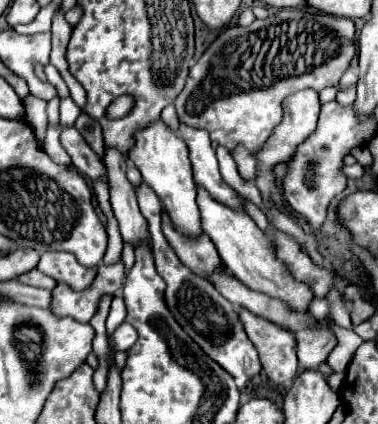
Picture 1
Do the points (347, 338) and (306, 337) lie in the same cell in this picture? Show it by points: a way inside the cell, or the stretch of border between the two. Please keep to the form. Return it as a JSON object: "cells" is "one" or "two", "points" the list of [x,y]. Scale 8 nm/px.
{"cells":"two","points":[[325,319],[338,340],[337,346],[331,350],[326,361]]}

